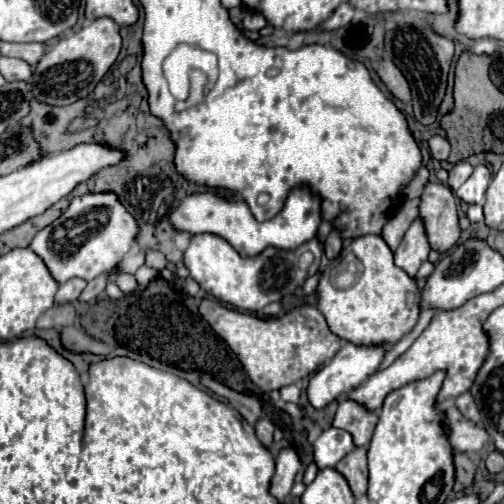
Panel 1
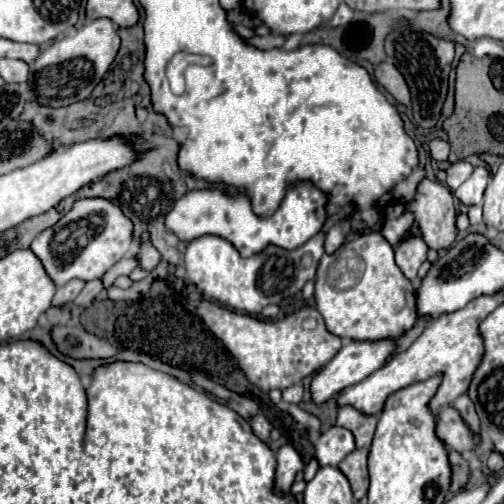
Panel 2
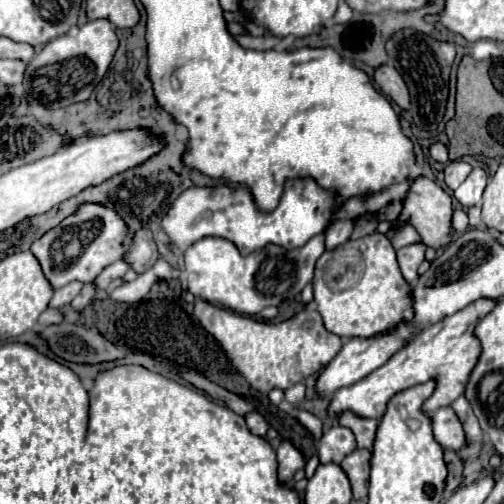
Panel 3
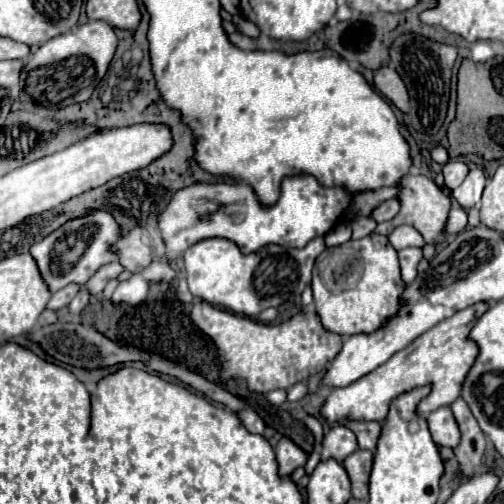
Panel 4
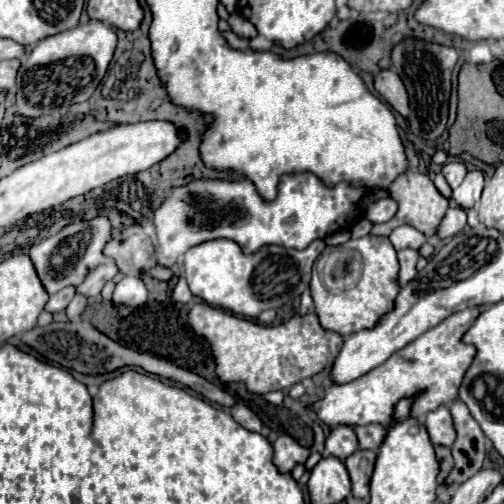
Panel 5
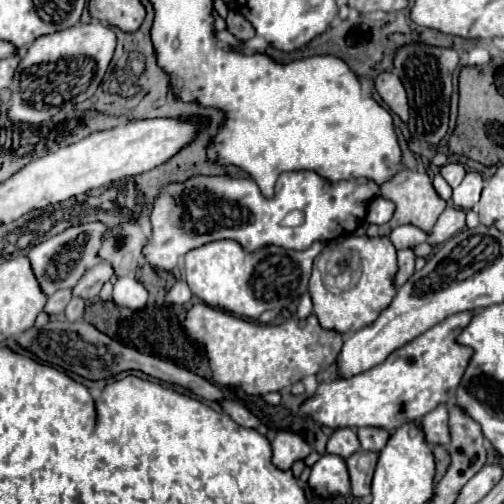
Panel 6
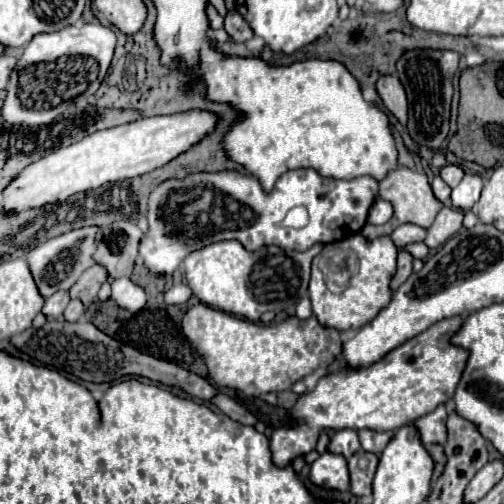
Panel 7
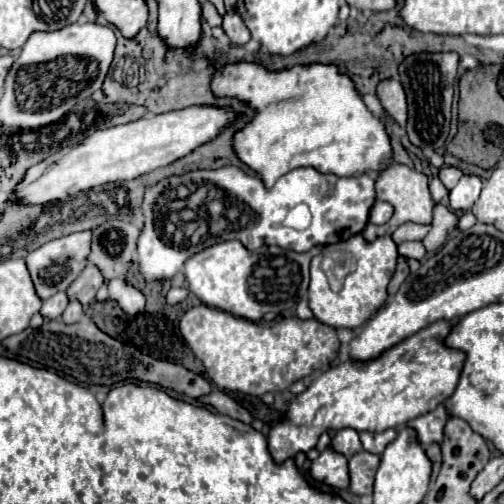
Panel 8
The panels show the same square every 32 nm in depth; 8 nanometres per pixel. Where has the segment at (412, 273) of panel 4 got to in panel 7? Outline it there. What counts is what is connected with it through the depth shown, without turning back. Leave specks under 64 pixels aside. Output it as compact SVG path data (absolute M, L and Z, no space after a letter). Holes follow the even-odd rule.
M406 250L398 252L398 270L390 282L392 290L398 290L404 284L404 280L412 274L412 260L414 260L414 256L410 252L406 252Z

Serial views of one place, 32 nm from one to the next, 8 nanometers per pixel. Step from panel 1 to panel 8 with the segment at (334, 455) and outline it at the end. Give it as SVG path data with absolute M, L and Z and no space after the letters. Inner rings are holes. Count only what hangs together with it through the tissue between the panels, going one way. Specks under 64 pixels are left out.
M344 428L344 430L336 432L336 436L332 438L330 448L336 448L336 452L340 452L346 458L350 458L350 456L354 456L362 448L362 444L358 440L358 432L356 430Z

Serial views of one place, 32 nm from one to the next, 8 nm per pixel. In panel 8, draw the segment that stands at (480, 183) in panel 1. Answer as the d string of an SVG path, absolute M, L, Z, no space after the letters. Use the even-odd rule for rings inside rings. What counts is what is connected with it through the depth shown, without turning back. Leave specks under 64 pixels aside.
M462 176L460 182L450 190L450 208L452 210L470 210L478 200L482 190L482 180L478 176Z

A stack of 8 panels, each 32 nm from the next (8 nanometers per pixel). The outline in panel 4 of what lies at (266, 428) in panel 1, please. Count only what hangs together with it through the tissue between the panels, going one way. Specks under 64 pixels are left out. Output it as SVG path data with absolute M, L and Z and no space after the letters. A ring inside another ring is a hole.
M248 408L248 410L242 410L238 416L242 418L244 426L246 426L246 428L248 428L252 434L264 434L266 424L264 424L264 420L260 418L260 414L258 414L256 410Z

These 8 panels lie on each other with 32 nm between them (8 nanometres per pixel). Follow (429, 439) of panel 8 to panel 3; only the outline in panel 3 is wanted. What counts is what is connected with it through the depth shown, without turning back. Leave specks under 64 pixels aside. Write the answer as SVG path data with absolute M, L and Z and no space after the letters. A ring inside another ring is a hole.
M450 406L440 408L438 412L432 414L432 430L434 430L434 438L446 450L460 452L460 448L464 448L464 444L466 444L464 426L460 424L456 412Z

